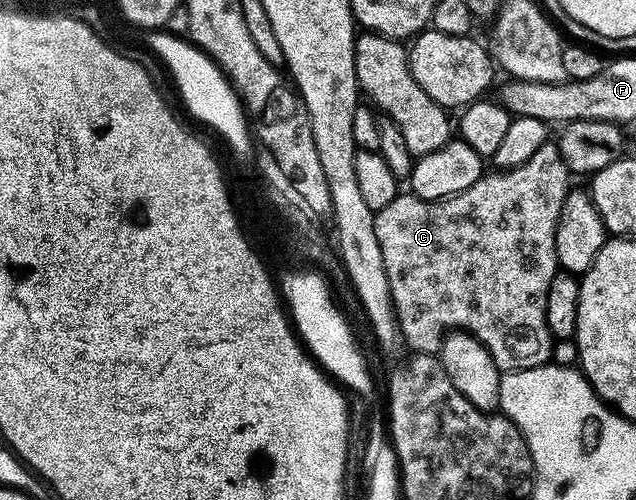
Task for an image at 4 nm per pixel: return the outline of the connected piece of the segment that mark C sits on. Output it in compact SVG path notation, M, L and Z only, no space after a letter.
M546 142L543 146L539 146L539 150L535 150L535 154L527 162L514 168L486 171L474 184L467 186L467 190L463 190L459 194L448 196L442 200L424 200L412 194L406 194L406 196L399 194L391 203L383 206L383 210L375 213L373 217L375 238L379 238L379 250L383 250L383 266L387 270L387 282L391 286L397 324L400 326L404 345L408 345L412 353L421 352L434 355L440 351L443 339L447 334L452 330L458 330L467 332L482 342L502 373L531 369L550 361L555 341L550 334L546 320L547 291L551 290L551 278L555 278L555 274L559 271L555 254L555 234L563 210L563 202L571 191L569 180L571 181L571 173L563 162L556 143Z

